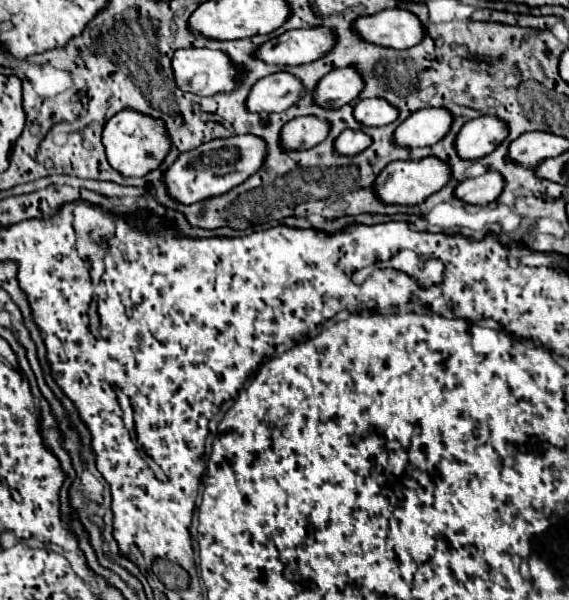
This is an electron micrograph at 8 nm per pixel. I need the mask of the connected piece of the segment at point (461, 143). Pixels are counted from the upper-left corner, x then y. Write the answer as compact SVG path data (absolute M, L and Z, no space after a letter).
M479 116L467 122L457 140L457 152L465 160L479 160L491 154L507 138L507 122L495 116Z

